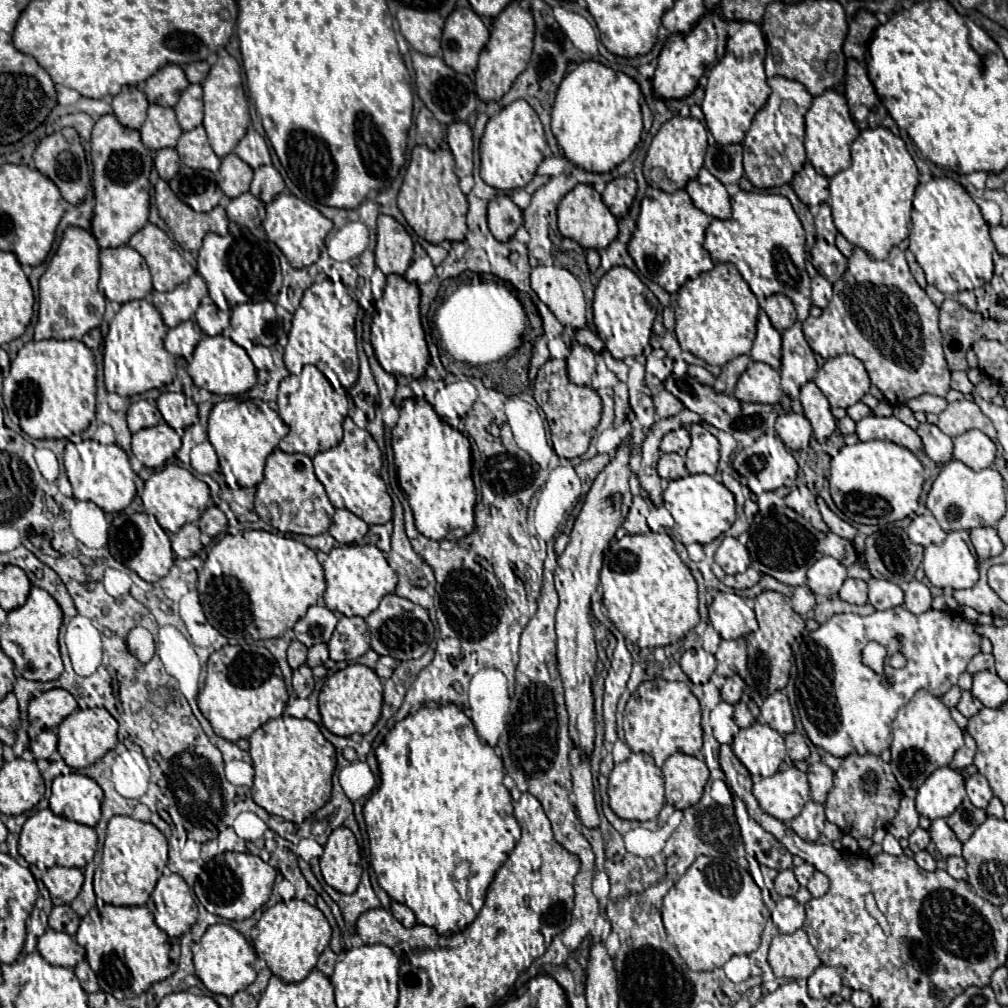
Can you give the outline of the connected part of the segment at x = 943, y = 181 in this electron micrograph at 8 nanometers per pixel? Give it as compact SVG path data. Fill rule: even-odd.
M946 176L932 178L916 188L910 250L922 266L928 284L936 286L944 294L972 290L993 276L994 242L990 240L988 224L962 184Z

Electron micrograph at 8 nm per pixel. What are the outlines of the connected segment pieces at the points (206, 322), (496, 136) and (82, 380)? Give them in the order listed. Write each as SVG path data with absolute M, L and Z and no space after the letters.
M202 302L200 308L196 310L196 322L204 334L216 336L230 327L230 312L231 310L226 312L222 308L218 308L214 302Z
M516 100L508 106L504 106L498 114L494 114L484 130L484 136L480 140L480 176L488 186L500 188L500 190L514 190L524 188L536 174L538 164L542 162L542 154L546 150L544 130L542 122L524 100Z
M44 340L44 342L26 342L24 348L18 352L18 356L12 360L12 368L10 374L4 378L4 406L8 410L8 416L12 420L18 418L18 426L30 436L30 438L70 438L74 434L84 432L90 422L95 419L96 410L96 362L94 362L94 354L90 348L84 346L84 342L80 340Z

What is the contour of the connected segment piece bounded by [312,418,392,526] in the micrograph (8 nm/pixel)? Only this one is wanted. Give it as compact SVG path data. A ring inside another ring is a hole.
M352 418L344 420L344 438L336 448L318 452L314 458L314 470L324 484L326 494L336 509L348 509L368 526L386 524L392 520L392 498L386 492L386 484L380 478L382 454L368 430L358 428Z

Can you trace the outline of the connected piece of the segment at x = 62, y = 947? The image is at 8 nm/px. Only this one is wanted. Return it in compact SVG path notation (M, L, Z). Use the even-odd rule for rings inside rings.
M48 928L44 936L38 938L36 948L44 960L48 960L54 966L66 966L66 968L74 968L86 956L84 948L74 938L70 938L64 932L56 932L52 928Z

